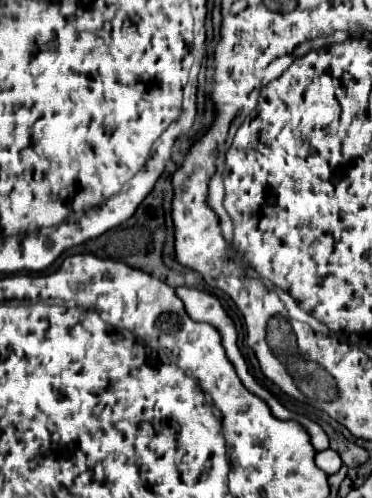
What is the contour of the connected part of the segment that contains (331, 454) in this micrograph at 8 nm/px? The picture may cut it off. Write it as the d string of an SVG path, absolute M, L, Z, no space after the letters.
M325 449L325 451L319 451L315 455L315 463L319 469L323 469L327 475L333 475L341 469L341 459L337 455L337 451L333 449Z

